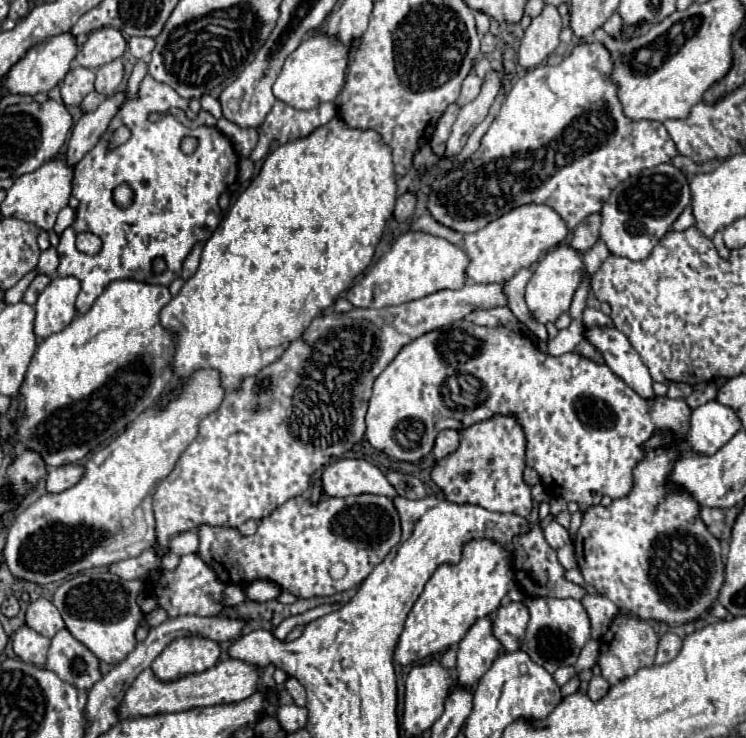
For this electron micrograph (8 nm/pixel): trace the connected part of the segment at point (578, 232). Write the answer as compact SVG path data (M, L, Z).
M590 214L576 226L570 246L580 254L588 252L598 242L598 230L600 230L600 214Z

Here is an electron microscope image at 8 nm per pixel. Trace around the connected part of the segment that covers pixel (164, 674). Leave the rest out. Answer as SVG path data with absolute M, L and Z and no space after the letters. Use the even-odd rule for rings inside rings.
M182 636L172 640L152 662L158 680L176 680L212 668L218 662L220 644L204 636Z

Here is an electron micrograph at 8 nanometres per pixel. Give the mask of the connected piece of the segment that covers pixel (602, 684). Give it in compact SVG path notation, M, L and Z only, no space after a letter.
M594 676L594 678L590 680L590 686L588 686L588 696L590 696L590 700L600 700L600 698L608 692L608 688L610 688L610 684L608 684L602 676Z

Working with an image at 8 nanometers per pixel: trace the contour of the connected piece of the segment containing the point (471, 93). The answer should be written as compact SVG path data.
M470 72L470 74L466 76L466 80L462 82L462 92L460 92L458 104L460 104L460 106L464 106L464 104L472 102L472 100L480 94L482 84L484 84L484 80L482 80L482 78L478 78L478 76L476 76L476 72Z

